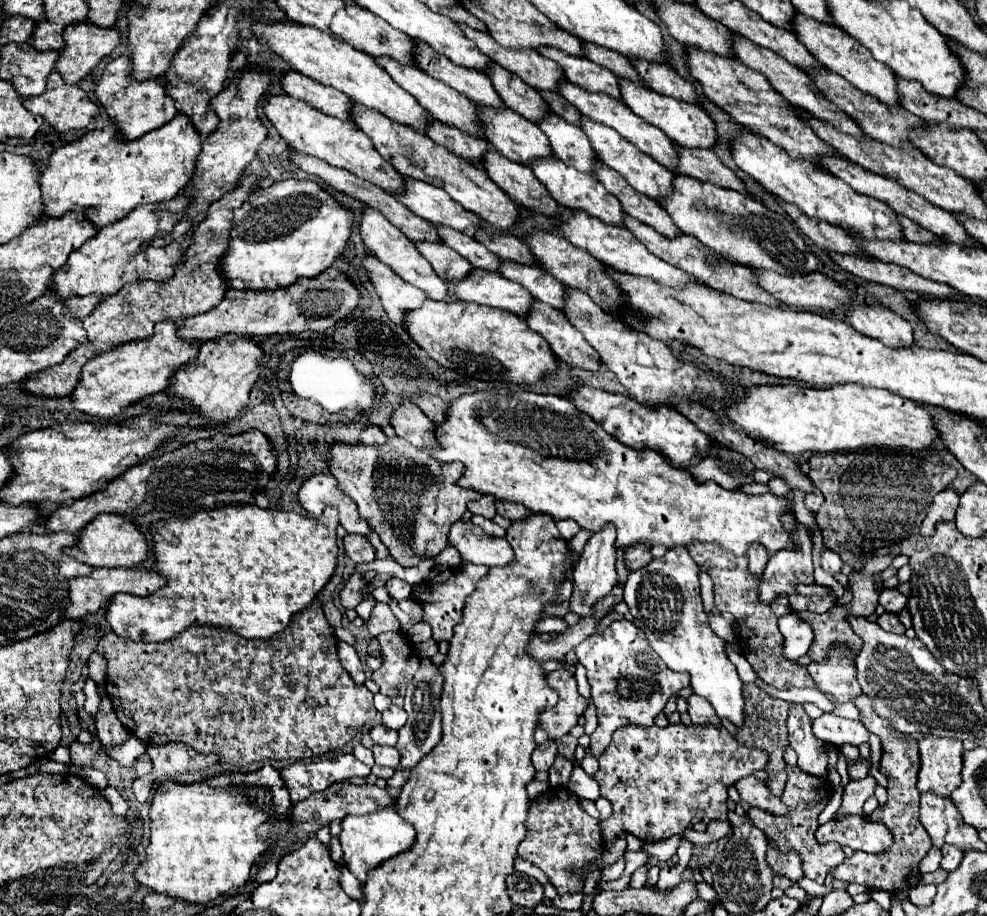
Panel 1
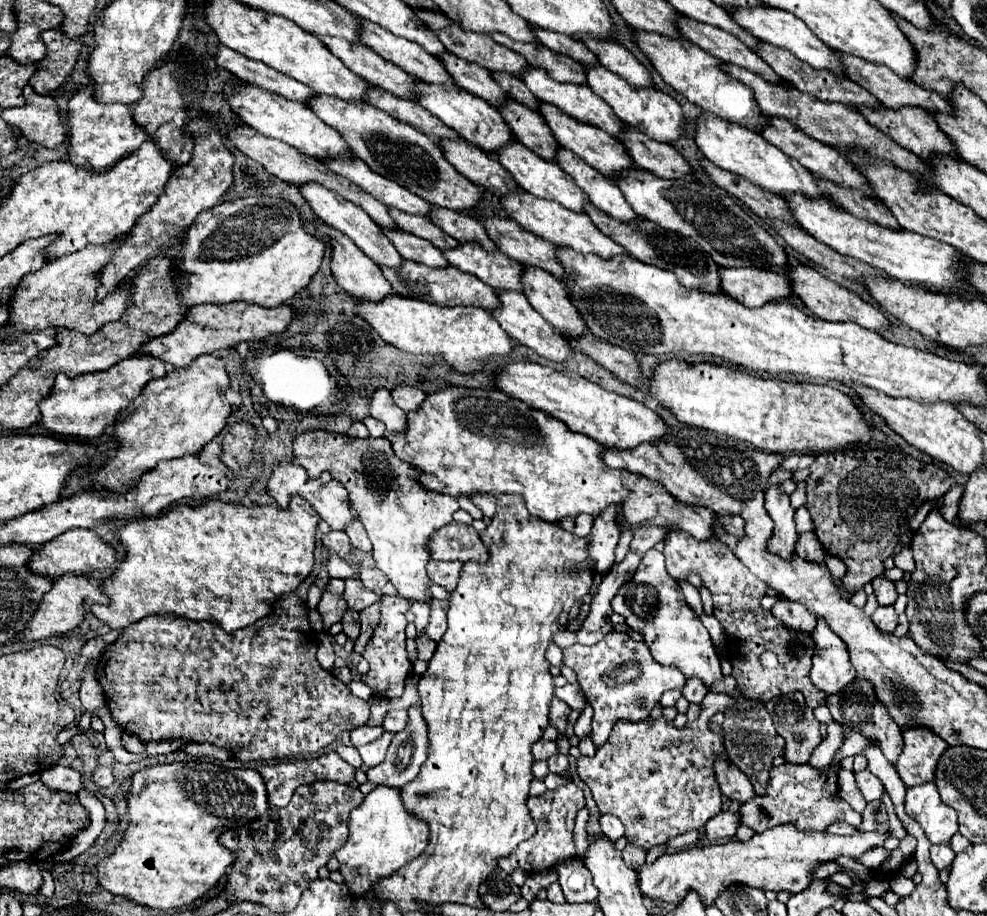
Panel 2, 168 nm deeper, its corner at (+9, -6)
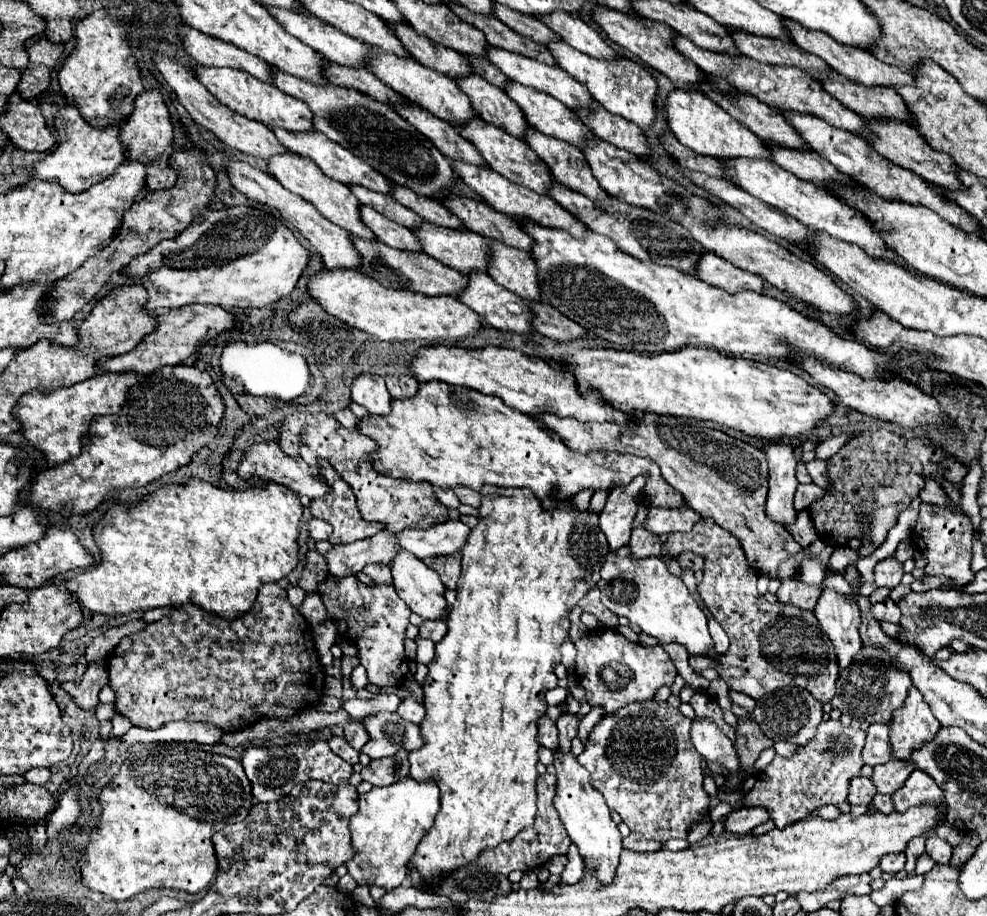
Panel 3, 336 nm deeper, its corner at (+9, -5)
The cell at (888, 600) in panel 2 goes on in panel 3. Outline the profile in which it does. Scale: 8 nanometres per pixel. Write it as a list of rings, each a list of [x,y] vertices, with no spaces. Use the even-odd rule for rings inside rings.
[[[890,555],[884,561],[880,561],[876,565],[876,569],[874,569],[874,581],[878,583],[878,587],[894,589],[900,583],[902,575],[904,575],[904,567],[902,567],[902,563],[894,555]]]

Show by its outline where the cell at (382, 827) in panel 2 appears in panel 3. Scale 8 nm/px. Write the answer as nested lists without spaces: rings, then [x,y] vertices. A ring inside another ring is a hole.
[[[404,777],[388,787],[372,787],[360,795],[358,813],[350,819],[350,833],[356,855],[346,865],[358,885],[378,885],[386,891],[402,885],[408,875],[408,863],[424,833],[432,827],[440,809],[440,789],[436,781],[416,781]]]

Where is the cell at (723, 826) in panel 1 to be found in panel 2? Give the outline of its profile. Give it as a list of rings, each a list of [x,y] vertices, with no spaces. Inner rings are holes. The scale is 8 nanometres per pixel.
[[[720,812],[718,816],[714,816],[708,824],[706,824],[706,838],[710,842],[716,840],[726,840],[732,838],[736,834],[736,826],[740,824],[738,814],[734,812]]]

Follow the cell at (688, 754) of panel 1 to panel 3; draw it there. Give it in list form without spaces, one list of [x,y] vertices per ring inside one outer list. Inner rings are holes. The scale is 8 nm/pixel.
[[[654,699],[630,703],[602,717],[590,731],[584,751],[576,757],[578,763],[590,771],[592,785],[606,797],[610,811],[618,811],[630,831],[638,831],[646,839],[662,843],[668,839],[684,839],[692,823],[708,817],[710,797],[702,789],[702,757],[690,743],[690,723],[690,719],[668,703],[658,703]]]

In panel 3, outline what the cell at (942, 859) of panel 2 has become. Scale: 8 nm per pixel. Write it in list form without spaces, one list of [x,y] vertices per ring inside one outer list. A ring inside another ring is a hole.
[[[930,837],[930,839],[926,839],[926,853],[936,863],[948,863],[952,857],[952,845],[942,837]]]

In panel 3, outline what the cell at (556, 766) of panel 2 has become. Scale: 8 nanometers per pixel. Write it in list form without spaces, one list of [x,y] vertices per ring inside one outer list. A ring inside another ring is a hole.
[[[564,713],[558,717],[556,727],[560,731],[560,751],[570,751],[570,741],[578,735],[578,725],[580,725],[578,715]]]

